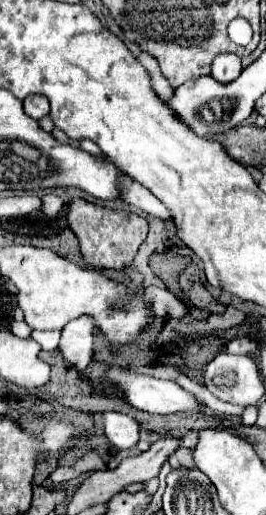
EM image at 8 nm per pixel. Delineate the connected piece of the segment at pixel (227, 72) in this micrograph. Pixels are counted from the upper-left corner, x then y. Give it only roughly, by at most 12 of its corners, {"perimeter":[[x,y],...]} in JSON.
{"perimeter":[[219,55],[211,77],[229,83],[241,73],[237,55]]}

